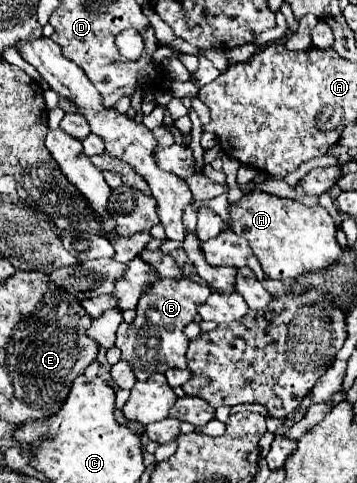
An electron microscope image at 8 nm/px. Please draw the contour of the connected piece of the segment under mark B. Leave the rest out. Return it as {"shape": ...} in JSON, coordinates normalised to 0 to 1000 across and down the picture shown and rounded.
{"shape":[[[521,573],[437,582],[431,590],[420,590],[409,607],[398,607],[387,623],[387,640],[381,640],[381,660],[370,669],[342,669],[325,689],[325,714],[342,723],[342,743],[353,743],[370,756],[387,785],[409,789],[426,772],[465,772],[465,764],[521,764],[527,760],[521,756],[521,714],[532,710],[532,702],[515,694],[515,677],[538,669],[538,660],[549,656],[549,636],[566,631],[588,615],[588,607],[594,598],[583,590],[560,590]]]}

